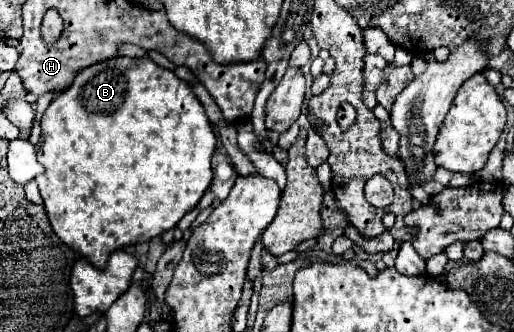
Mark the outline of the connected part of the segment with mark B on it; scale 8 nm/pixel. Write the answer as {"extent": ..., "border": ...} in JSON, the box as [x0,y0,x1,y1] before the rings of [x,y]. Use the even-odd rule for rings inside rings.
{"extent":[36,57,216,269],"border":[[[118,57],[118,59],[104,61],[104,63],[92,65],[92,67],[86,67],[84,71],[80,71],[76,75],[76,79],[72,81],[72,85],[66,91],[58,93],[56,99],[48,105],[48,109],[42,117],[42,135],[40,135],[40,153],[38,153],[38,161],[44,165],[44,173],[36,175],[36,183],[38,183],[42,199],[44,199],[48,221],[50,221],[54,233],[58,235],[58,239],[62,243],[66,243],[68,247],[72,247],[74,251],[82,253],[94,267],[106,269],[108,257],[114,251],[128,247],[128,245],[146,243],[146,241],[162,235],[164,231],[174,229],[178,225],[178,221],[198,205],[204,191],[212,183],[210,159],[212,159],[214,149],[216,149],[216,135],[212,131],[212,125],[204,113],[204,107],[200,105],[192,87],[186,81],[178,79],[172,71],[158,67],[148,57],[146,59]]]}

